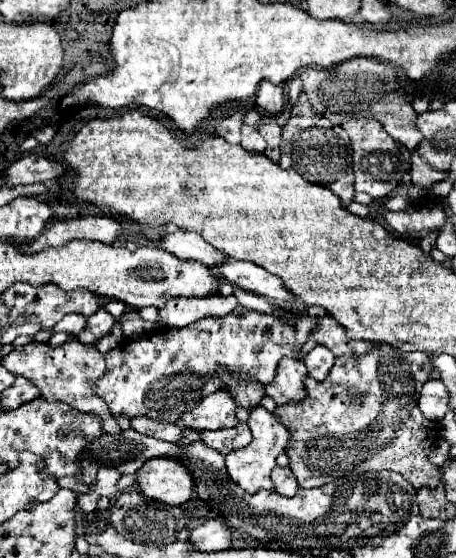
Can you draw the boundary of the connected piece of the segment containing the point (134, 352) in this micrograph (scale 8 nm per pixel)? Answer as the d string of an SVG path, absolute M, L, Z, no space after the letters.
M238 307L232 313L228 313L224 319L200 319L186 327L156 329L146 339L128 341L128 343L122 343L122 345L110 349L106 353L106 373L96 383L96 393L100 393L100 397L106 401L106 405L110 407L110 413L115 418L124 414L129 418L144 416L150 417L154 421L176 423L180 413L188 411L192 407L192 403L196 403L198 399L204 397L204 387L206 387L206 391L216 391L216 389L226 387L218 377L212 375L216 365L226 365L240 379L260 381L262 385L268 385L274 379L278 361L284 355L296 353L298 359L302 357L302 349L298 349L294 343L296 343L294 325L280 321L276 315L266 315L266 313Z

